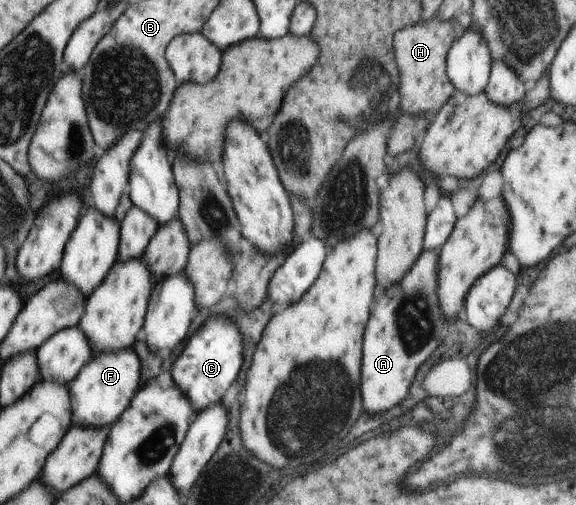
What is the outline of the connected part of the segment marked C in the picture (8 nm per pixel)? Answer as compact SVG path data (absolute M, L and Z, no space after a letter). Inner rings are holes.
M209 317L191 335L191 339L187 339L187 345L183 347L179 357L175 359L175 363L172 363L170 373L172 382L187 395L187 399L191 401L196 414L199 410L205 409L205 407L209 407L209 405L213 405L217 401L221 401L221 397L225 395L225 391L229 389L229 385L233 383L237 373L239 373L242 361L241 349L241 335L239 335L237 327L233 327L233 323L229 323L225 317Z

